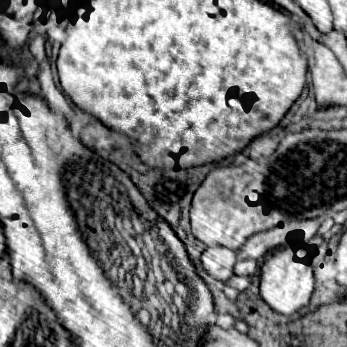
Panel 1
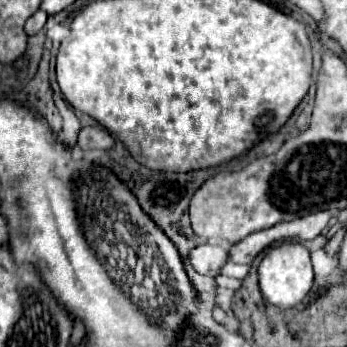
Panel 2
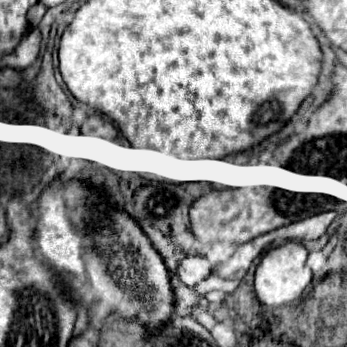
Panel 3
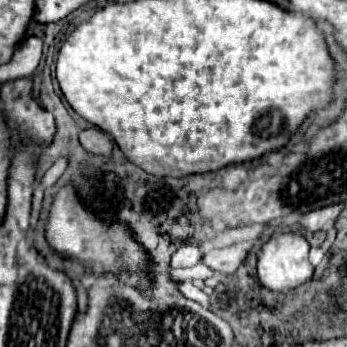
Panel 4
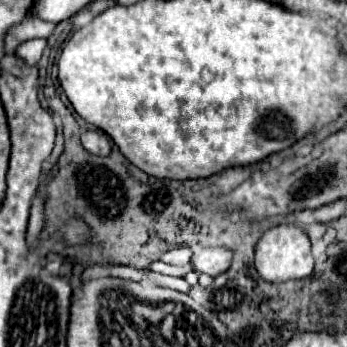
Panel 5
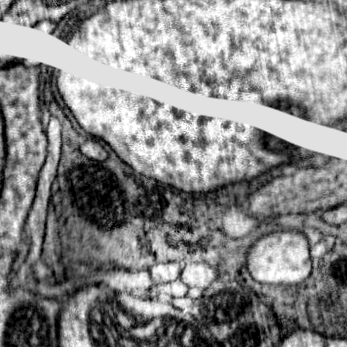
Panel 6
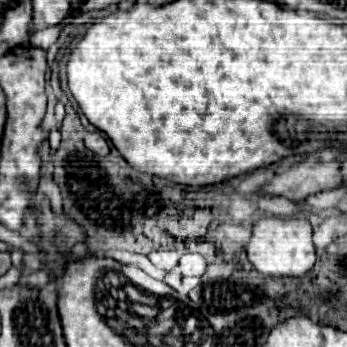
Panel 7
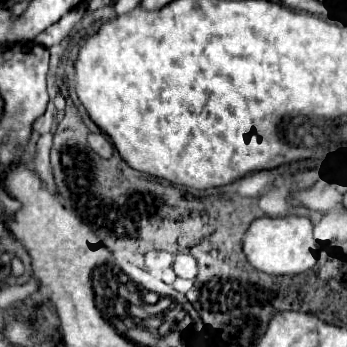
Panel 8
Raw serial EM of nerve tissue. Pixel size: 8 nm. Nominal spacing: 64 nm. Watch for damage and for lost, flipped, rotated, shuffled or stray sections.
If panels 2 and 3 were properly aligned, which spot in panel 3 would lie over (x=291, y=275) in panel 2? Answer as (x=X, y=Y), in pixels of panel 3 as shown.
(x=290, y=280)

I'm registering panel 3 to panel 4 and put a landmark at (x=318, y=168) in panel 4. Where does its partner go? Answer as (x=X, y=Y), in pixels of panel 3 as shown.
(x=320, y=159)

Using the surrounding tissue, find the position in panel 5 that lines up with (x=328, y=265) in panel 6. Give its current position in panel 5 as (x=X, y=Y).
(x=330, y=258)

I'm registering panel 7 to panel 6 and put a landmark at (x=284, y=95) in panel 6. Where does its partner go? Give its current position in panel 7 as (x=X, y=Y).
(x=281, y=106)

